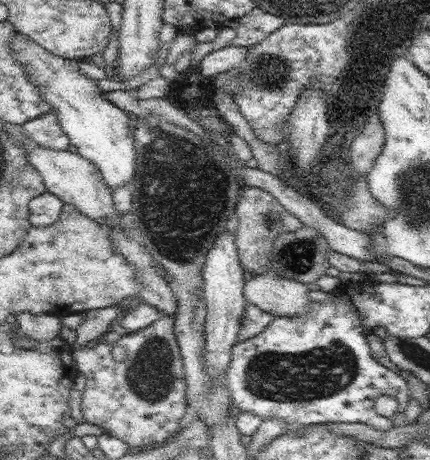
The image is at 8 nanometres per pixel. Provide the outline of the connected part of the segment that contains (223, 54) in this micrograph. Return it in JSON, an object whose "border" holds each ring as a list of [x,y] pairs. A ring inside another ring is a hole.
{"border":[[[225,47],[209,53],[202,61],[192,63],[191,67],[199,70],[204,76],[214,77],[233,68],[239,69],[247,52],[247,47]]]}

